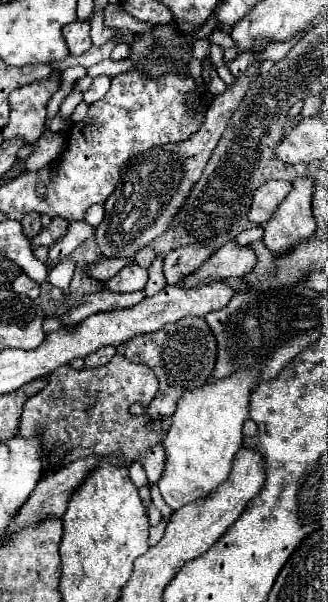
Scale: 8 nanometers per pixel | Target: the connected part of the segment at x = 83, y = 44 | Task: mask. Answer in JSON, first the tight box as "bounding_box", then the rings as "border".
{"bounding_box":[63,22,91,56],"border":[[[71,22],[71,24],[63,26],[63,38],[73,56],[79,56],[91,48],[89,30],[91,30],[89,22]]]}

